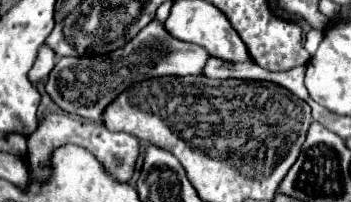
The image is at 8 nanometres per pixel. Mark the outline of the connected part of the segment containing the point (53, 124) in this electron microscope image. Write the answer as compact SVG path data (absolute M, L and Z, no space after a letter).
M52 113L42 120L42 124L32 132L32 136L28 136L28 166L34 178L38 180L46 180L48 178L48 160L54 148L64 146L64 144L78 144L84 146L86 150L90 150L104 166L106 170L110 170L120 182L128 182L132 172L134 172L134 162L138 156L138 140L130 134L124 132L110 132L106 130L106 126L100 126L96 122L88 119L62 113Z

